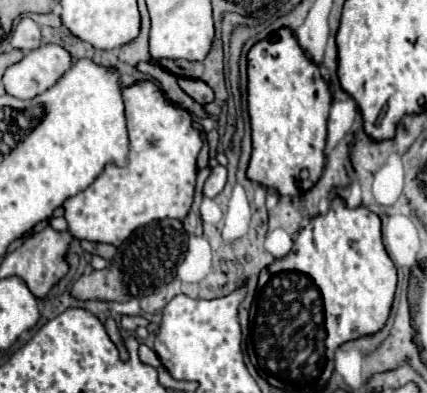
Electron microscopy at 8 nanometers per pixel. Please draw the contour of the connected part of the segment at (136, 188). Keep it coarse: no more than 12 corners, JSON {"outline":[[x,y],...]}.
{"outline":[[161,88],[121,90],[129,156],[67,198],[79,240],[119,246],[195,198],[201,132]]}

